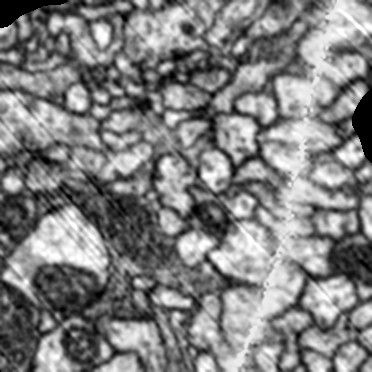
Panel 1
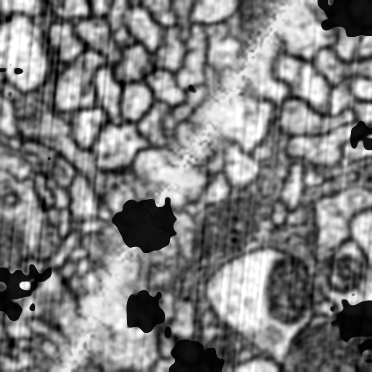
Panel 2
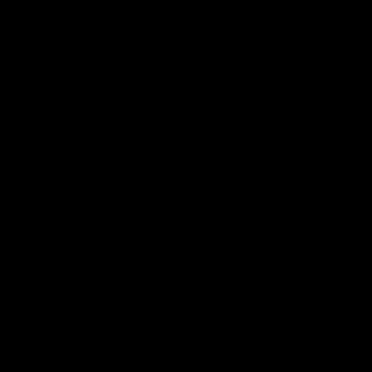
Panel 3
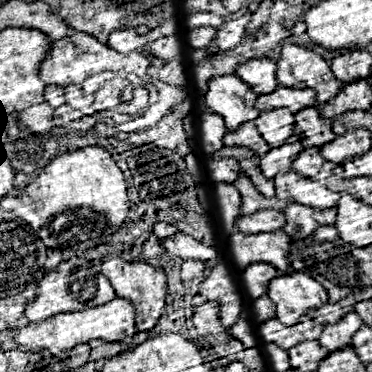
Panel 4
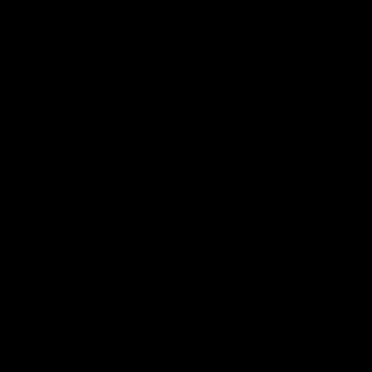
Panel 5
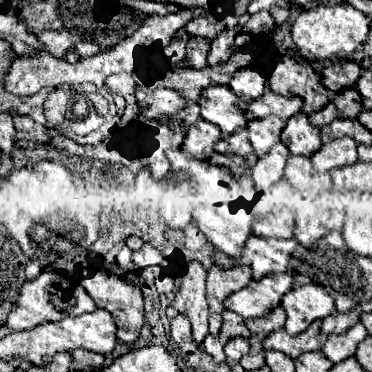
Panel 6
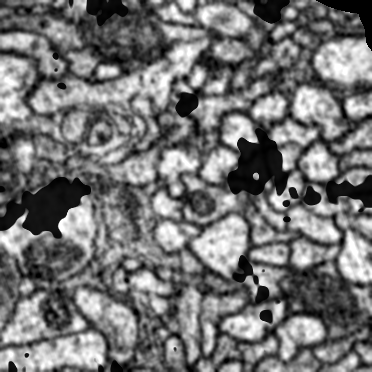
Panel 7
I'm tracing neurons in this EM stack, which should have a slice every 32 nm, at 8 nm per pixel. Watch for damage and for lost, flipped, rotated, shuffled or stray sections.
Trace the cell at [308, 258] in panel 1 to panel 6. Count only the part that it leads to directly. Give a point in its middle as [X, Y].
[265, 256]

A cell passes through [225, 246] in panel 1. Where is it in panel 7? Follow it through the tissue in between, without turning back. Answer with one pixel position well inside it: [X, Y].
[223, 247]

